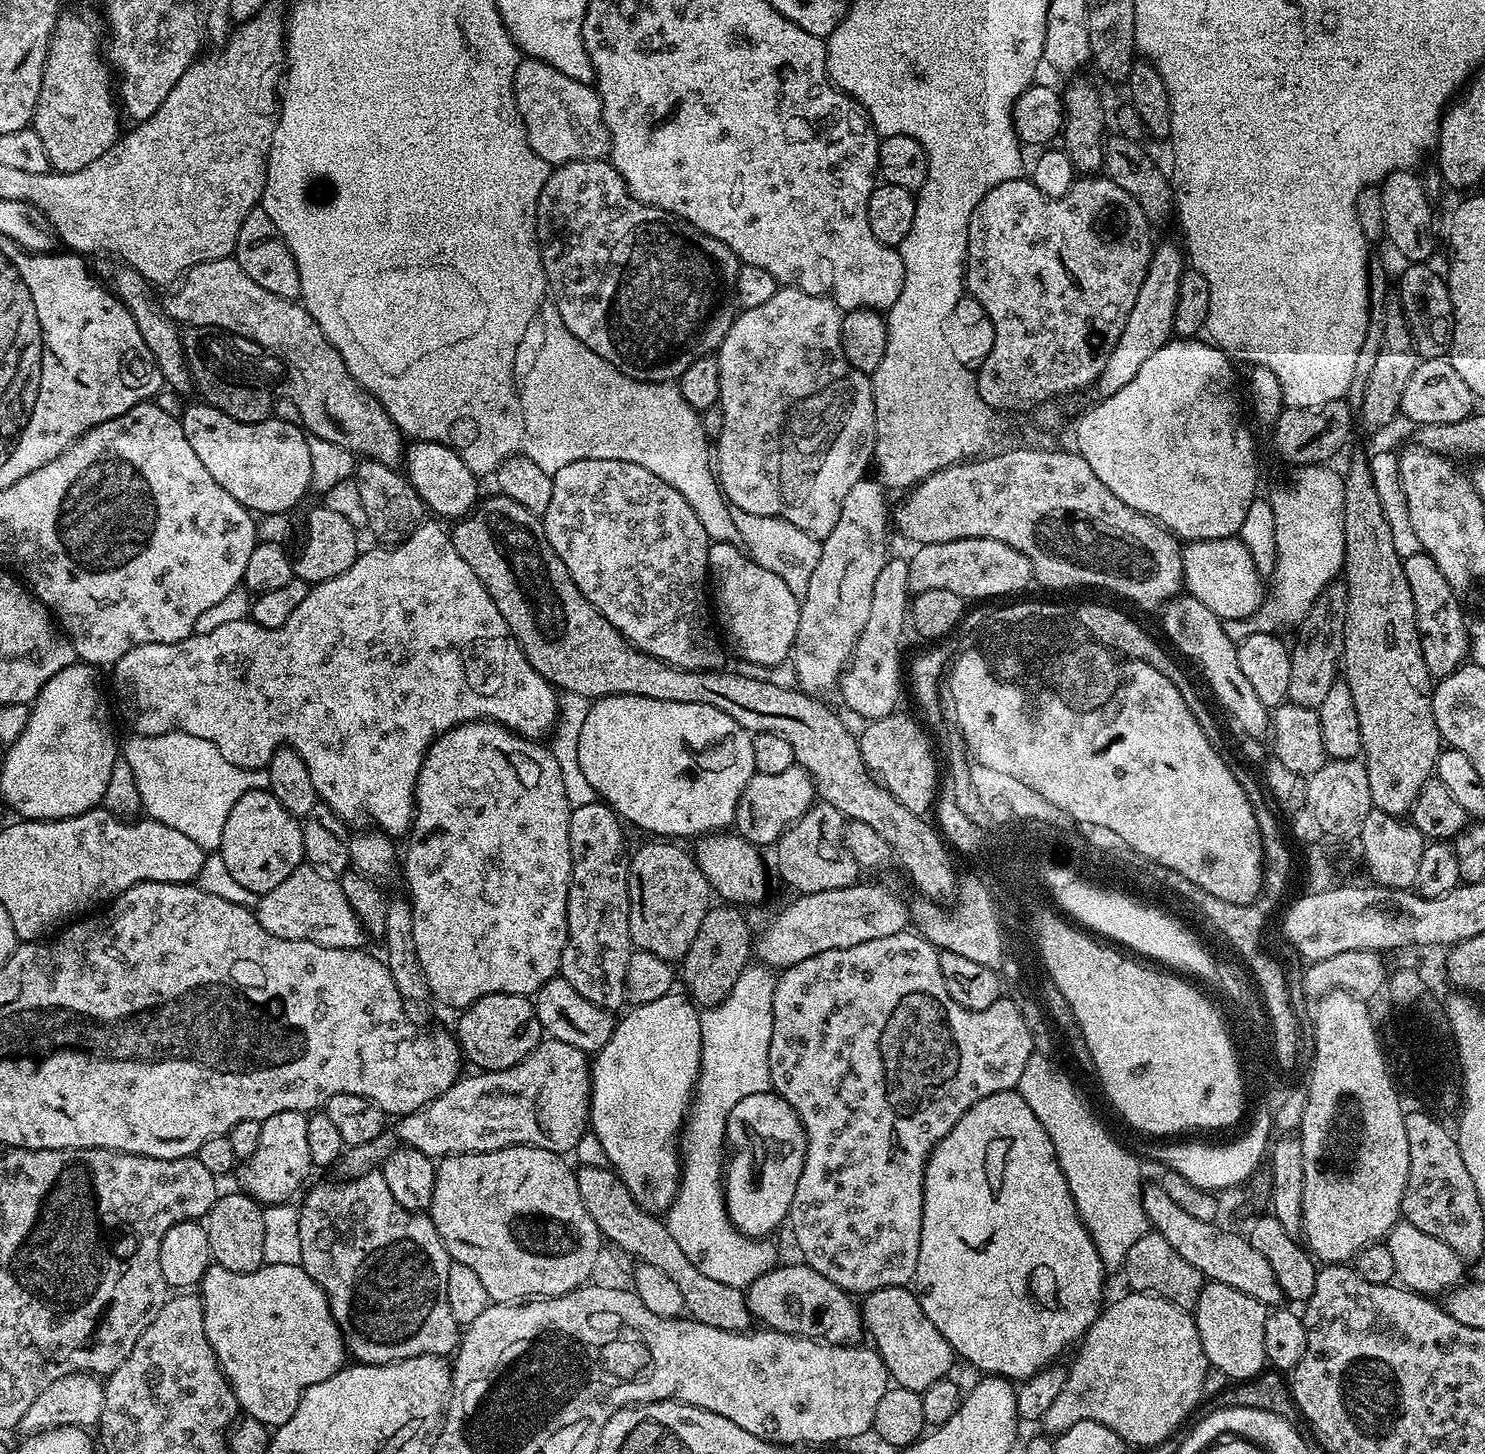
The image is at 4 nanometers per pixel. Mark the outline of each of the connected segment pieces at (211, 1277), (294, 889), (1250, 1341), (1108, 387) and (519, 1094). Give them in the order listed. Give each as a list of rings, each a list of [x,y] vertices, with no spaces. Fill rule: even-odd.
[[[213,1263],[208,1267],[204,1279],[198,1285],[198,1295],[204,1307],[206,1338],[218,1358],[220,1368],[224,1371],[224,1377],[228,1379],[230,1386],[234,1390],[234,1394],[238,1398],[240,1411],[241,1413],[253,1416],[258,1422],[269,1426],[285,1424],[290,1418],[290,1414],[294,1414],[294,1410],[298,1410],[298,1402],[302,1398],[302,1394],[310,1386],[314,1386],[318,1382],[326,1382],[326,1378],[330,1378],[338,1369],[345,1367],[346,1349],[344,1347],[344,1334],[341,1332],[336,1319],[330,1314],[330,1306],[328,1305],[326,1294],[318,1286],[318,1282],[314,1282],[314,1278],[310,1278],[310,1274],[306,1274],[306,1270],[301,1268],[299,1264],[291,1264],[290,1266],[265,1264],[264,1267],[253,1272],[231,1272]]]
[[[305,862],[296,868],[274,890],[263,893],[254,908],[262,930],[271,936],[287,940],[305,940],[327,948],[365,947],[366,933],[359,918],[350,908],[346,894],[342,894],[339,883],[331,875],[325,874]]]
[[[1205,1283],[1194,1309],[1198,1338],[1209,1365],[1228,1376],[1229,1381],[1251,1380],[1266,1368],[1266,1318],[1269,1309],[1258,1298],[1234,1290],[1234,1286]]]
[[[1157,243],[1152,250],[1150,266],[1146,278],[1142,278],[1142,290],[1138,290],[1138,299],[1134,302],[1134,310],[1130,310],[1130,318],[1126,318],[1126,330],[1122,330],[1122,338],[1114,346],[1110,358],[1106,358],[1106,366],[1096,379],[1095,387],[1100,388],[1101,397],[1118,394],[1134,374],[1145,364],[1150,354],[1162,350],[1162,346],[1173,339],[1172,323],[1174,322],[1174,306],[1178,296],[1178,282],[1186,271],[1186,256],[1181,245]]]
[[[544,1038],[533,1052],[522,1058],[522,1062],[506,1070],[480,1070],[475,1074],[477,1076],[461,1075],[450,1086],[450,1090],[434,1098],[427,1106],[409,1116],[399,1117],[395,1121],[399,1143],[406,1148],[422,1150],[422,1154],[433,1158],[502,1150],[519,1144],[568,1154],[571,1148],[579,1146],[584,1132],[586,1136],[589,1131],[592,1115],[592,1070],[589,1057],[582,1050],[566,1046],[566,1042]]]

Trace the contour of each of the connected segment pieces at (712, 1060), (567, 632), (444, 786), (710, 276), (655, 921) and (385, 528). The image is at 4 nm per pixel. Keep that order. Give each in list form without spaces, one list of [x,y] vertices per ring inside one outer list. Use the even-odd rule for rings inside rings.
[[[749,966],[734,982],[734,990],[721,1004],[704,1008],[700,1018],[702,1054],[700,1077],[678,1148],[682,1153],[680,1189],[668,1207],[666,1223],[674,1242],[714,1282],[747,1289],[777,1263],[776,1252],[764,1238],[744,1236],[732,1227],[724,1205],[723,1175],[726,1167],[726,1122],[730,1110],[749,1094],[771,1089],[770,1034],[776,976],[767,966]]]
[[[493,494],[479,501],[476,507],[468,513],[467,516],[455,521],[456,529],[451,529],[450,535],[454,542],[454,550],[458,550],[458,555],[466,562],[466,566],[470,566],[470,570],[474,570],[474,574],[478,574],[478,578],[482,582],[482,586],[486,586],[486,590],[490,594],[490,598],[494,598],[494,606],[498,606],[498,614],[502,614],[502,618],[506,618],[506,626],[512,631],[512,637],[520,644],[520,649],[526,654],[526,658],[530,662],[530,666],[534,666],[534,670],[538,674],[542,674],[542,678],[546,678],[553,688],[561,693],[573,692],[574,694],[582,694],[588,701],[599,700],[602,696],[641,696],[642,698],[658,698],[658,702],[694,702],[695,704],[709,704],[718,710],[722,710],[722,714],[730,714],[730,718],[734,718],[734,722],[738,722],[747,732],[753,734],[757,732],[773,732],[774,734],[782,734],[782,738],[786,738],[786,742],[790,742],[790,746],[794,746],[794,758],[799,767],[806,769],[812,776],[812,781],[816,783],[816,791],[819,799],[826,804],[838,806],[838,810],[848,820],[857,820],[858,822],[866,822],[866,826],[871,826],[874,830],[878,830],[878,834],[882,834],[882,838],[886,838],[886,842],[890,846],[893,857],[902,867],[908,871],[908,876],[912,879],[914,887],[918,888],[923,897],[933,902],[948,902],[955,897],[958,891],[958,872],[952,869],[952,860],[948,857],[950,848],[942,839],[941,833],[936,832],[927,824],[924,816],[914,814],[914,810],[906,810],[906,806],[902,806],[902,802],[898,802],[898,798],[894,798],[894,794],[890,794],[890,790],[886,790],[883,786],[872,777],[868,771],[866,762],[860,753],[860,741],[852,732],[827,708],[823,703],[823,699],[815,696],[809,696],[806,692],[801,692],[799,687],[783,688],[782,686],[774,686],[768,683],[767,679],[760,678],[755,680],[752,676],[743,676],[740,672],[728,672],[729,670],[717,670],[715,672],[687,672],[681,668],[670,666],[666,662],[662,662],[658,658],[654,658],[650,654],[646,654],[642,650],[635,648],[631,642],[625,638],[614,626],[610,626],[610,622],[606,620],[600,611],[590,603],[582,594],[582,590],[578,590],[578,586],[574,586],[574,578],[570,578],[570,570],[566,570],[566,566],[562,562],[562,558],[558,558],[558,554],[554,554],[554,546],[550,546],[550,542],[544,533],[544,525],[534,514],[530,514],[530,510],[526,510],[523,506],[518,506],[518,502],[514,502],[509,496]]]
[[[471,720],[468,724],[460,724],[457,728],[452,728],[449,732],[443,732],[437,736],[433,744],[428,748],[428,753],[424,755],[422,766],[418,770],[416,779],[416,815],[412,818],[410,835],[407,837],[408,853],[402,856],[402,876],[408,883],[407,895],[410,897],[412,905],[412,917],[414,918],[414,950],[418,950],[418,962],[422,966],[422,974],[426,974],[429,993],[436,996],[444,1004],[449,1004],[455,1010],[463,1010],[470,1007],[478,998],[486,998],[486,994],[518,994],[519,996],[535,997],[537,990],[543,984],[550,982],[560,970],[562,962],[562,950],[566,946],[568,937],[568,891],[570,890],[570,878],[572,877],[572,855],[570,854],[570,814],[572,808],[566,798],[566,786],[562,786],[562,770],[554,758],[551,747],[543,743],[527,740],[524,736],[519,736],[517,732],[511,732],[503,724],[493,724],[491,720]]]
[[[604,158],[575,160],[555,165],[549,171],[546,186],[542,186],[542,194],[536,207],[536,238],[540,246],[540,260],[544,264],[544,273],[548,279],[548,291],[552,293],[552,301],[556,303],[558,314],[562,314],[562,322],[578,342],[582,342],[598,358],[610,362],[622,374],[635,380],[651,384],[667,384],[679,381],[681,374],[690,366],[690,362],[698,362],[698,358],[711,356],[726,338],[734,319],[734,289],[736,276],[742,267],[740,260],[732,253],[730,246],[720,244],[718,238],[710,238],[694,225],[681,220],[672,212],[655,208],[649,204],[638,202],[628,193],[622,174],[614,165]]]
[[[648,842],[631,853],[628,861],[628,917],[630,918],[630,938],[641,952],[649,952],[669,962],[683,961],[702,918],[706,918],[710,907],[708,879],[696,864],[691,851],[683,852],[676,842]]]
[[[361,459],[355,465],[356,496],[360,499],[360,508],[368,519],[368,528],[384,546],[401,544],[412,531],[419,528],[426,519],[424,503],[408,481],[407,475],[396,468],[386,466],[377,460]]]

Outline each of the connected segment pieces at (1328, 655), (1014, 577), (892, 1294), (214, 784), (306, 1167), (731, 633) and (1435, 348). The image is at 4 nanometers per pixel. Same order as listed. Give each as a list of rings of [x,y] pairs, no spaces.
[[[1334,581],[1322,591],[1318,599],[1297,627],[1295,642],[1290,648],[1291,672],[1288,689],[1289,703],[1318,710],[1327,691],[1337,683],[1344,654],[1344,630],[1348,589],[1341,581]]]
[[[966,538],[965,540],[951,540],[950,542],[938,542],[937,544],[921,544],[915,549],[916,553],[910,556],[908,560],[908,569],[910,570],[910,586],[909,593],[919,594],[926,590],[950,590],[954,594],[964,597],[965,601],[972,602],[972,600],[980,600],[976,602],[984,602],[987,596],[1008,596],[1011,592],[1020,592],[1029,583],[1033,583],[1034,577],[1032,574],[1032,567],[1026,557],[1018,550],[1014,550],[1010,546],[1006,546],[1006,542],[998,542],[990,538]]]
[[[911,1287],[876,1288],[867,1293],[862,1300],[862,1315],[870,1336],[872,1332],[873,1341],[871,1340],[871,1343],[879,1352],[889,1377],[899,1387],[923,1394],[934,1382],[945,1379],[951,1373],[948,1371],[952,1368],[954,1353],[950,1342],[946,1342],[946,1338],[942,1338],[942,1334],[938,1334],[938,1326],[934,1326],[934,1322],[930,1322],[930,1318],[926,1318],[926,1310],[922,1310],[922,1306],[916,1301],[916,1293]]]
[[[167,732],[157,736],[137,736],[129,735],[129,740],[122,744],[122,758],[130,764],[141,795],[142,809],[151,819],[162,822],[170,826],[170,830],[178,830],[186,834],[186,838],[191,838],[193,842],[198,842],[206,850],[219,849],[222,842],[222,830],[226,826],[226,818],[230,818],[230,810],[242,794],[250,790],[268,788],[267,771],[254,768],[239,768],[226,758],[214,746],[212,740],[206,738],[194,738],[194,734],[185,732]]]
[[[283,1112],[282,1114],[274,1114],[261,1123],[262,1135],[258,1138],[258,1146],[255,1147],[254,1154],[250,1154],[250,1158],[243,1161],[238,1168],[238,1173],[240,1172],[239,1187],[247,1192],[249,1196],[260,1201],[261,1205],[267,1206],[291,1201],[293,1199],[292,1195],[296,1191],[299,1193],[305,1187],[304,1179],[307,1178],[308,1172],[311,1173],[313,1171],[313,1166],[310,1162],[310,1149],[306,1143],[307,1121],[308,1116],[305,1113]]]
[[[709,543],[708,575],[710,604],[723,639],[736,647],[746,663],[757,664],[761,670],[785,663],[796,647],[801,597],[795,596],[778,574],[758,566],[735,544]]]
[[[1409,263],[1400,276],[1400,309],[1404,311],[1410,326],[1412,344],[1420,360],[1442,360],[1452,350],[1452,303],[1448,293],[1448,281],[1432,269],[1431,263]]]

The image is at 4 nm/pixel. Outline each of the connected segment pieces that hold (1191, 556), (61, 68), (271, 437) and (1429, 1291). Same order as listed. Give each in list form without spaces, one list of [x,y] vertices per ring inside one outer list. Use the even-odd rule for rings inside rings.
[[[1227,536],[1221,540],[1193,540],[1183,545],[1182,566],[1184,567],[1184,588],[1187,595],[1198,598],[1206,610],[1210,610],[1219,620],[1242,619],[1252,616],[1265,603],[1264,588],[1260,585],[1262,574],[1254,566],[1254,558],[1250,558],[1250,550],[1236,536]]]
[[[61,11],[56,17],[52,40],[48,43],[42,86],[38,90],[38,102],[30,125],[38,138],[42,138],[42,146],[46,146],[49,165],[58,172],[77,172],[82,170],[82,166],[90,166],[94,158],[102,158],[102,154],[106,154],[106,150],[110,150],[110,146],[114,146],[122,135],[120,116],[122,120],[118,96],[114,91],[114,76],[102,59],[102,32],[96,29],[95,14]]]
[[[203,402],[195,403],[196,404],[190,405],[189,408],[187,405],[187,407],[183,409],[182,423],[184,426],[184,433],[186,434],[186,438],[194,446],[194,454],[198,454],[198,458],[202,458],[202,466],[206,466],[210,470],[210,474],[214,474],[216,476],[217,482],[224,485],[224,488],[227,490],[227,492],[231,492],[232,497],[240,501],[240,505],[243,506],[243,508],[255,510],[257,513],[266,516],[274,514],[275,512],[287,513],[289,510],[292,510],[288,508],[294,507],[296,504],[296,500],[300,500],[303,498],[304,490],[306,491],[306,486],[308,486],[311,482],[310,449],[308,445],[305,444],[305,429],[300,426],[290,426],[288,422],[275,418],[271,420],[263,420],[262,422],[258,422],[254,426],[242,426],[236,420],[229,420],[225,418],[225,416],[218,411],[210,410],[208,405]]]
[[[1403,1218],[1397,1220],[1396,1225],[1388,1232],[1386,1243],[1390,1255],[1394,1257],[1396,1280],[1413,1292],[1423,1293],[1432,1298],[1436,1296],[1435,1292],[1447,1293],[1465,1279],[1463,1276],[1466,1264],[1461,1256],[1450,1246],[1446,1246],[1442,1238],[1434,1238],[1434,1234],[1425,1234],[1409,1220]]]

